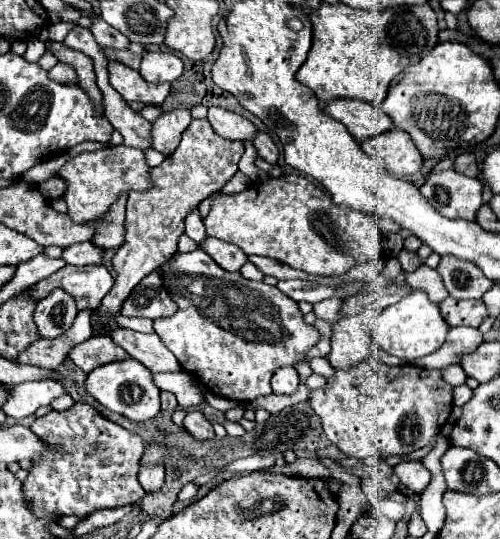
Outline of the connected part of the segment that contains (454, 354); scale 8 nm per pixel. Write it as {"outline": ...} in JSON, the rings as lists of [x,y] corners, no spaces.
{"outline":[[[457,326],[449,330],[443,348],[439,352],[433,352],[431,356],[425,356],[423,360],[415,360],[415,364],[425,368],[447,368],[447,366],[459,364],[457,358],[461,358],[465,352],[467,354],[475,352],[481,342],[483,342],[483,336],[477,328]]]}

